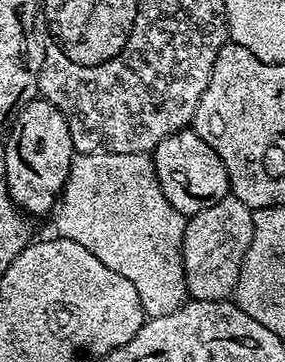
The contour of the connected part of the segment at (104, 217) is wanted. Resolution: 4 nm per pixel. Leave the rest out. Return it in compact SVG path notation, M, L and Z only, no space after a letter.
M77 154L52 218L53 226L57 229L54 231L60 237L75 240L75 244L87 248L87 252L107 264L107 268L119 272L119 276L135 284L141 313L145 318L167 316L187 301L181 255L187 218L171 208L167 196L163 196L163 188L159 188L157 173L149 154Z

